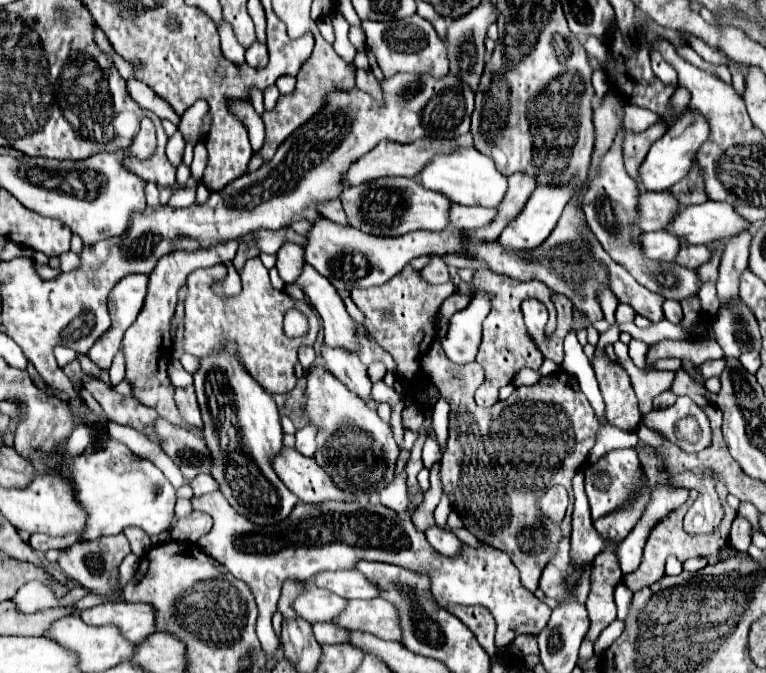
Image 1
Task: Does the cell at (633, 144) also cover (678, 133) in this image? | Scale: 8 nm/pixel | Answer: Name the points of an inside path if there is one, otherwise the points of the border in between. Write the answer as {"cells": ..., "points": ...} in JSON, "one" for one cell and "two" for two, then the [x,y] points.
{"cells":"two","points":[[638,183],[640,182],[639,168],[648,156],[650,147],[664,136],[669,126]]}

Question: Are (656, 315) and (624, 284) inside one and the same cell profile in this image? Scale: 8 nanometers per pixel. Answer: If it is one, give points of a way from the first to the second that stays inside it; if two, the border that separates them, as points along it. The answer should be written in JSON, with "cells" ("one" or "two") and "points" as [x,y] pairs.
{"cells":"one","points":[[645,294]]}

